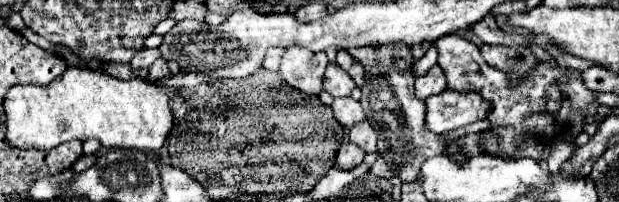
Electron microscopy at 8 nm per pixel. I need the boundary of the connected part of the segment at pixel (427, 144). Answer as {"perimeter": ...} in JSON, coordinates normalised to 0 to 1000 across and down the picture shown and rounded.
{"perimeter":[[[643,213],[643,223],[617,223],[617,233],[562,243],[562,262],[575,272],[575,292],[582,292],[582,312],[588,312],[588,342],[595,351],[595,411],[585,431],[582,520],[595,579],[595,609],[611,649],[611,738],[640,876],[646,876],[649,896],[672,896],[679,817],[704,767],[721,767],[737,807],[750,817],[750,797],[756,787],[753,757],[746,748],[721,757],[727,698],[721,698],[717,668],[688,649],[685,629],[688,510],[672,490],[669,470],[672,381],[666,371],[666,351],[640,351],[640,332],[633,332],[633,272],[653,272],[653,292],[666,282],[662,233],[649,233],[649,213]]]}

